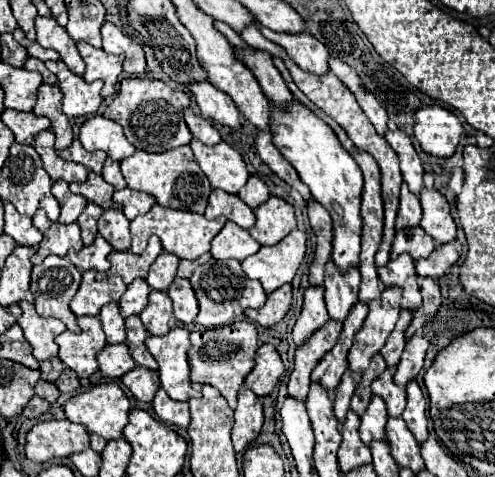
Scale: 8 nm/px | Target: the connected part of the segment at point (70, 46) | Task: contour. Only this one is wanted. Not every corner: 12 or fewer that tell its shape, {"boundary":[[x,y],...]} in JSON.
{"boundary":[[36,18],[36,42],[82,76],[76,42],[54,18]]}

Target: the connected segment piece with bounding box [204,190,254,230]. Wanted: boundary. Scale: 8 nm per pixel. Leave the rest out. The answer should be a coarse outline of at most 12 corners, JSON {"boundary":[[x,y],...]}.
{"boundary":[[212,190],[204,216],[226,216],[244,230],[254,212],[238,196]]}

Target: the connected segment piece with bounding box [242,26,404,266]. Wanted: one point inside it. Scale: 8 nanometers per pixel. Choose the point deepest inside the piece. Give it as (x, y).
(327, 92)

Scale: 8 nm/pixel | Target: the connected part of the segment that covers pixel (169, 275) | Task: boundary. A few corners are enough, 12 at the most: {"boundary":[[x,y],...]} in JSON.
{"boundary":[[162,252],[150,266],[146,282],[166,292],[176,278],[176,254]]}

